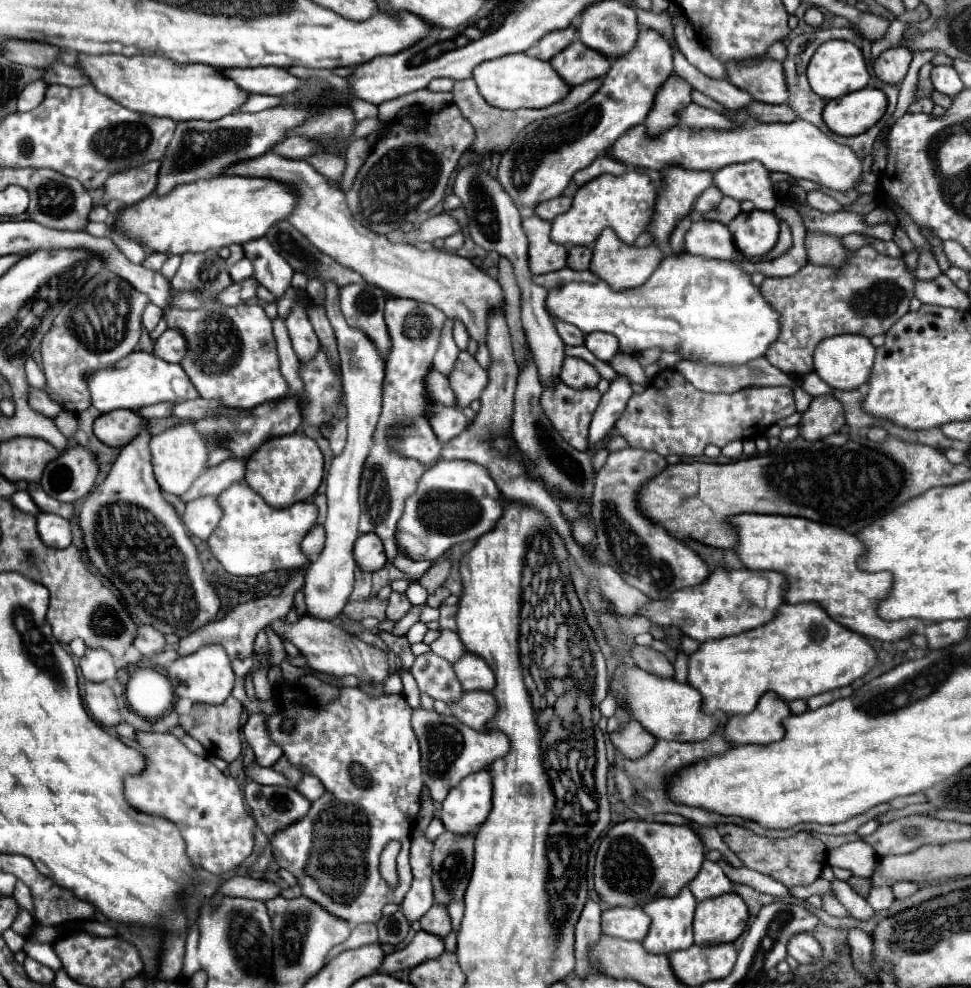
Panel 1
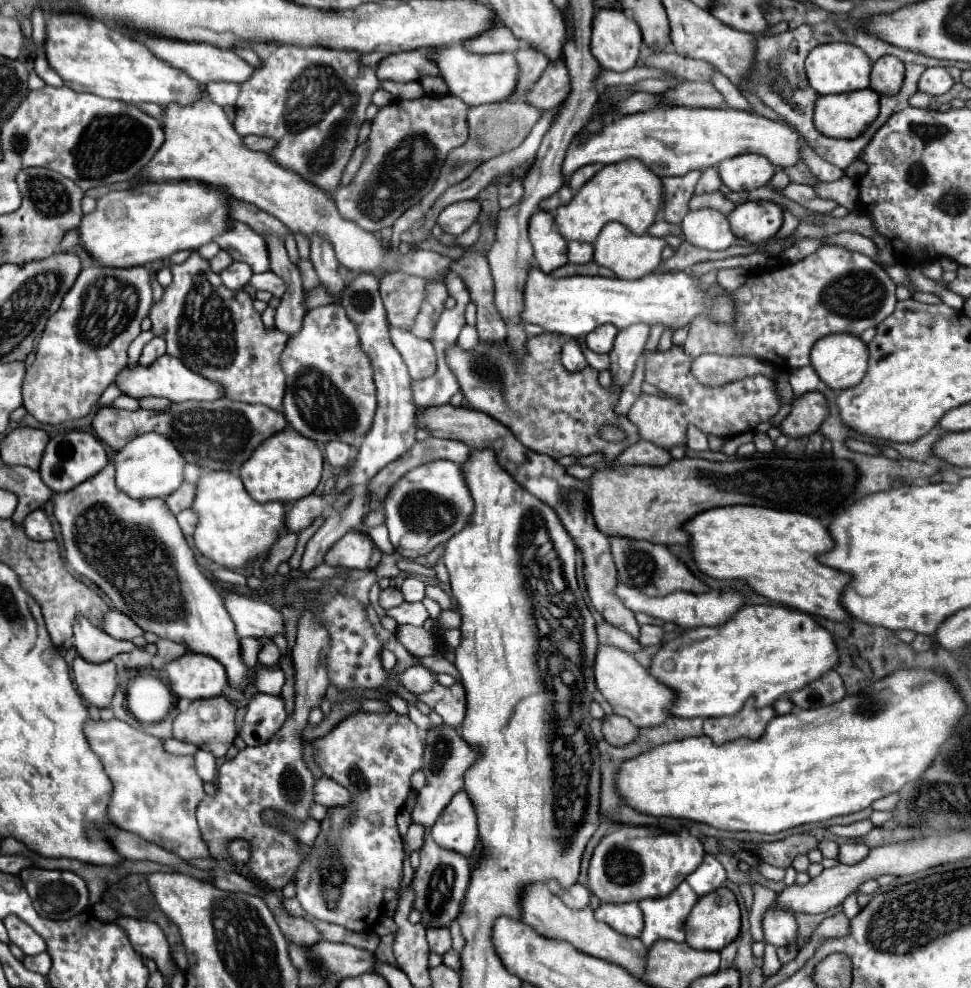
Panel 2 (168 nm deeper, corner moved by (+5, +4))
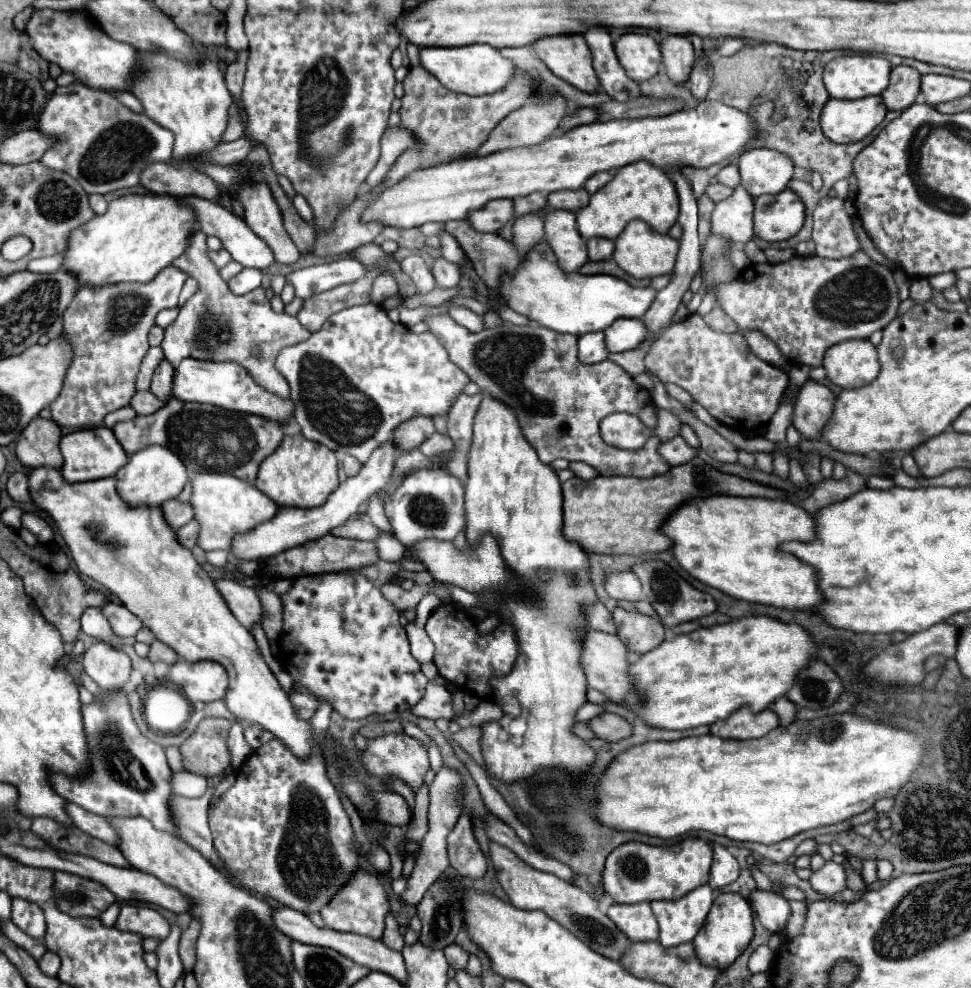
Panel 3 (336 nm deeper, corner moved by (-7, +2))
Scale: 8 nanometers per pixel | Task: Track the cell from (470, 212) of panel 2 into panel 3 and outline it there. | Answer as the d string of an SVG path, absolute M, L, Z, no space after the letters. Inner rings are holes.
M492 200L480 212L470 212L468 222L478 232L498 232L514 216L512 200Z

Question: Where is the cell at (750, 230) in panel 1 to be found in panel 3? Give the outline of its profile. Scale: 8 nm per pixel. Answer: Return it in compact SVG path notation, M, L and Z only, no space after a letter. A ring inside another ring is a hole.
M782 190L772 196L756 198L754 210L754 232L766 242L778 242L776 238L788 240L804 226L806 208L804 202L792 190Z

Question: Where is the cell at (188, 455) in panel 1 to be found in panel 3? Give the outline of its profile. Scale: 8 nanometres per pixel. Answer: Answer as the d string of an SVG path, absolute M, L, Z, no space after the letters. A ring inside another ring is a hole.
M148 446L130 456L128 464L116 472L116 480L116 490L130 508L138 508L142 504L160 506L162 502L176 498L182 492L184 484L188 482L188 470L184 468L182 460L178 460L178 456L174 456L166 448Z

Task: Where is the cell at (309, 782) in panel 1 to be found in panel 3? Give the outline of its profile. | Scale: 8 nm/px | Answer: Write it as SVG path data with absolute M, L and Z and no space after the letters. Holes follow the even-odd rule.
M376 792L378 820L390 826L408 826L412 820L412 808L396 792Z

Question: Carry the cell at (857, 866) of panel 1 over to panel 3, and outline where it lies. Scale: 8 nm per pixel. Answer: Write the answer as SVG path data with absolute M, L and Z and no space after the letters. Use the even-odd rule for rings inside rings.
M866 860L862 862L862 880L864 884L872 884L876 882L876 860Z

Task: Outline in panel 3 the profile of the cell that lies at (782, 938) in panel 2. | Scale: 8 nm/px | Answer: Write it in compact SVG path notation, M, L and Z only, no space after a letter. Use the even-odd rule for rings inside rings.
M756 888L750 892L750 904L756 910L756 916L762 922L762 926L772 934L778 934L786 926L790 906L778 892Z

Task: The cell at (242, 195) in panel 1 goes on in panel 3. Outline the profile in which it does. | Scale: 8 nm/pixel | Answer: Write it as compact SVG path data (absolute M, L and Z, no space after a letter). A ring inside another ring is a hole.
M126 194L112 200L106 214L94 216L68 236L62 270L74 274L78 284L92 288L118 282L148 282L184 252L192 228L198 228L196 216L176 196Z

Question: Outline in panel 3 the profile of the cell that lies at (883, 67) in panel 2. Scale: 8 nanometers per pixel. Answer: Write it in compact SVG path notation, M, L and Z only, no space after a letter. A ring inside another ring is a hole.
M896 66L890 76L890 86L882 92L888 110L906 110L916 102L920 92L920 74L910 66Z

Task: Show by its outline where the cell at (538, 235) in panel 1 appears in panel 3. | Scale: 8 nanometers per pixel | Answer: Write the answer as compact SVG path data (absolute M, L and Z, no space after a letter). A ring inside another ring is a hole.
M550 210L544 222L546 242L554 250L564 272L576 272L588 262L586 240L576 230L576 212Z

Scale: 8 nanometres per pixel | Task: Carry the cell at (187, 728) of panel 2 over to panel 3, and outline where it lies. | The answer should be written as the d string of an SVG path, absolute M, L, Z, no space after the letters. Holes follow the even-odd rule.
M206 718L198 730L180 746L184 770L200 776L216 776L230 768L226 738L232 722L224 718Z

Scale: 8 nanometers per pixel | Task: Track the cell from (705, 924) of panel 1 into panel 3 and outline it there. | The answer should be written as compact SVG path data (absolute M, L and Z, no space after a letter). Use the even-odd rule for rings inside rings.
M720 894L712 904L704 928L700 928L700 932L694 938L694 950L704 966L726 970L748 948L752 936L754 936L754 924L748 900L742 898L740 894Z

